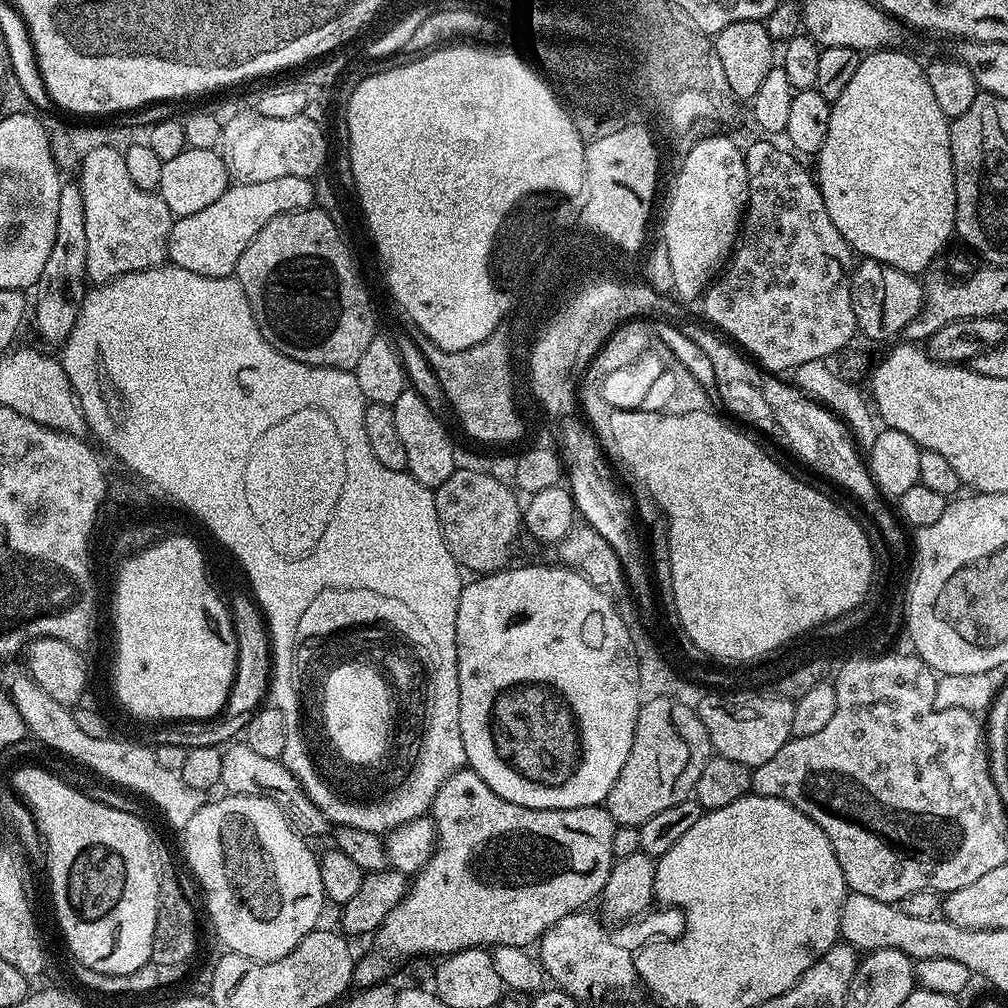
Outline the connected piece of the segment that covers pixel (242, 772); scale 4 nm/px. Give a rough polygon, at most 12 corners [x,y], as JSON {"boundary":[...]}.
{"boundary":[[222,751],[223,791],[269,796],[305,837],[330,821],[283,759]]}

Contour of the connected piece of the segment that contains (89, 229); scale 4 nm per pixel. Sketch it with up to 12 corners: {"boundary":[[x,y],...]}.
{"boundary":[[119,147],[78,165],[93,285],[163,265],[173,214]]}

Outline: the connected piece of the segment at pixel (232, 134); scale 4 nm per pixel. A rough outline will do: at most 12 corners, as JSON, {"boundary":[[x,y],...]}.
{"boundary":[[240,112],[219,147],[237,184],[312,178],[324,128]]}

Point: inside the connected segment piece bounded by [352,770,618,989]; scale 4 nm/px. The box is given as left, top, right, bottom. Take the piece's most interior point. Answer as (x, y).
(501, 874)

